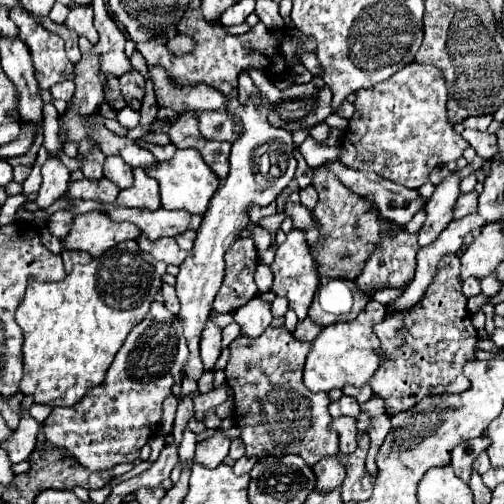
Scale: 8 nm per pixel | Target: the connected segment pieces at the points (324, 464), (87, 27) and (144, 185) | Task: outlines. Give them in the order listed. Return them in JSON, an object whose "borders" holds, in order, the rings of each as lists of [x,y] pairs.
{"borders":[[[[332,455],[332,457],[322,457],[314,465],[314,473],[316,473],[316,479],[318,479],[318,487],[316,489],[326,491],[326,489],[338,487],[344,481],[346,467],[338,459],[338,455]]],[[[76,5],[70,9],[70,15],[68,19],[64,21],[64,25],[72,31],[76,31],[78,35],[84,35],[92,45],[98,41],[98,33],[94,29],[94,23],[92,23],[92,9],[90,5]]],[[[134,169],[134,185],[118,193],[116,201],[118,207],[136,207],[156,211],[160,207],[160,187],[158,181],[148,177],[144,169]]]]}

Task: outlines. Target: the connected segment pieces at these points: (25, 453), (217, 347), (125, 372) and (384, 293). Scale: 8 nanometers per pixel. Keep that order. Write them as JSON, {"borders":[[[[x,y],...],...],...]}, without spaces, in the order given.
{"borders":[[[[26,399],[24,407],[22,407],[22,419],[20,419],[18,429],[12,433],[10,439],[6,439],[2,443],[2,447],[8,451],[8,455],[14,463],[20,463],[30,457],[30,453],[34,451],[36,435],[40,431],[40,423],[30,415],[30,405],[32,405],[32,401]]],[[[210,319],[200,339],[200,355],[202,355],[202,363],[206,371],[214,367],[220,351],[222,351],[222,329]]],[[[154,301],[144,321],[132,329],[132,333],[126,337],[124,345],[116,353],[106,373],[106,379],[98,387],[90,389],[90,393],[86,393],[76,405],[52,409],[48,419],[42,423],[46,443],[58,447],[68,457],[74,457],[90,471],[110,469],[118,463],[132,463],[138,457],[142,445],[148,443],[148,439],[154,435],[154,425],[158,427],[162,417],[162,403],[168,395],[172,395],[172,385],[184,379],[184,365],[188,361],[188,353],[190,351],[178,317],[172,315],[162,303]]],[[[384,288],[374,293],[374,299],[378,299],[382,305],[388,305],[390,301],[398,299],[398,297],[400,297],[400,293],[402,293],[402,291],[398,291],[398,289]]]]}

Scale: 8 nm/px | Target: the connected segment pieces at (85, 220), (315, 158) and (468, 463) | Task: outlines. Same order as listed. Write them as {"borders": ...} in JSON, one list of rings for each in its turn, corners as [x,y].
{"borders":[[[[90,211],[74,217],[74,229],[64,239],[64,247],[88,251],[92,257],[98,257],[112,245],[138,237],[140,229],[136,225],[114,223],[104,213]]],[[[308,137],[308,139],[305,139],[304,143],[300,145],[300,153],[304,155],[305,161],[313,169],[322,165],[324,161],[337,159],[340,150],[339,146],[328,147],[320,145],[320,143],[312,139],[312,137]]],[[[476,437],[476,439],[470,439],[470,441],[464,441],[462,445],[458,445],[454,451],[452,451],[452,469],[454,473],[468,483],[470,479],[470,473],[472,473],[472,461],[490,445],[490,441],[486,441],[486,437]]]]}

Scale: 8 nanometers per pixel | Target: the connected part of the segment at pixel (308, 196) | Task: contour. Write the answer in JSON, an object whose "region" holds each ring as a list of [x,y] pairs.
{"region":[[[308,185],[306,189],[300,189],[300,201],[302,201],[302,205],[306,205],[308,209],[314,209],[314,205],[316,205],[316,201],[318,201],[318,195],[316,195],[316,191],[314,191],[312,185]]]}

